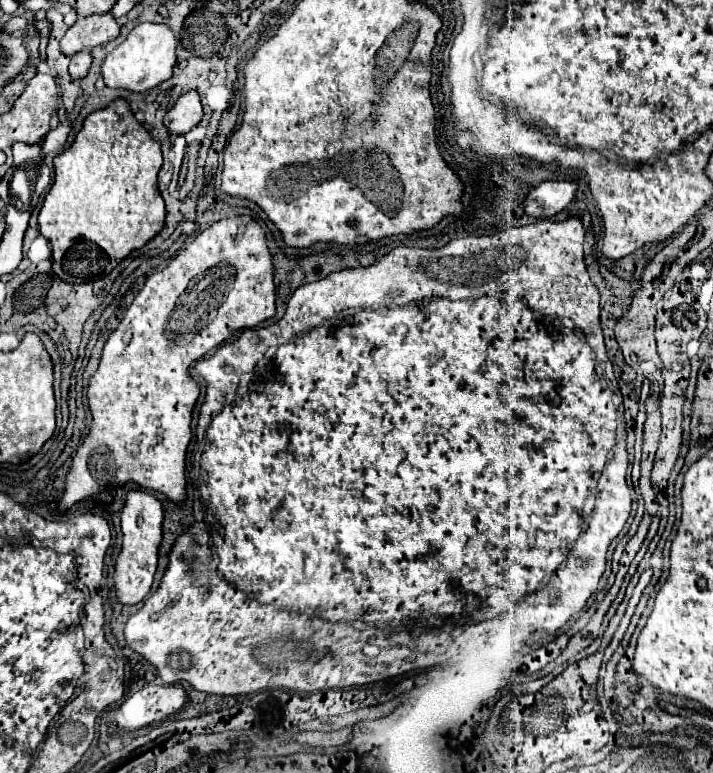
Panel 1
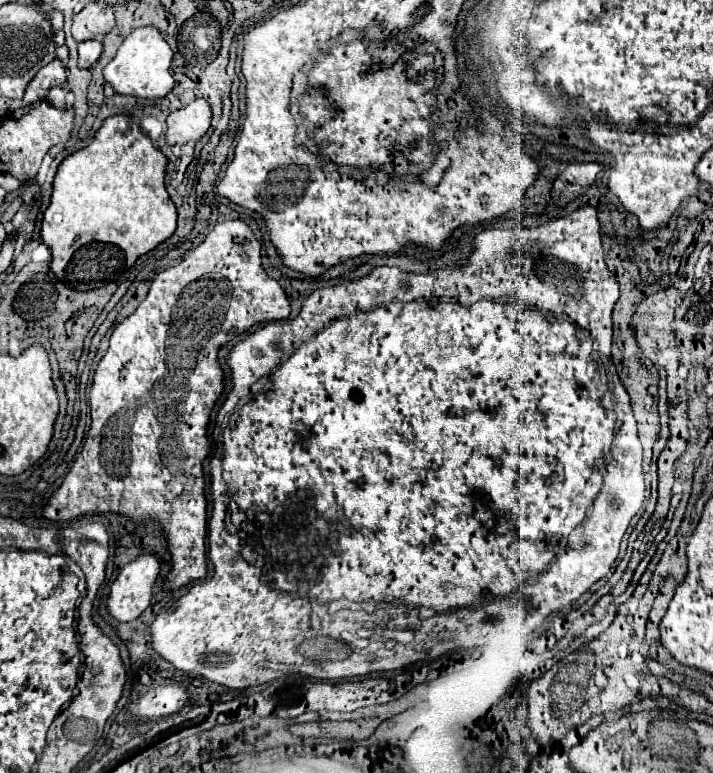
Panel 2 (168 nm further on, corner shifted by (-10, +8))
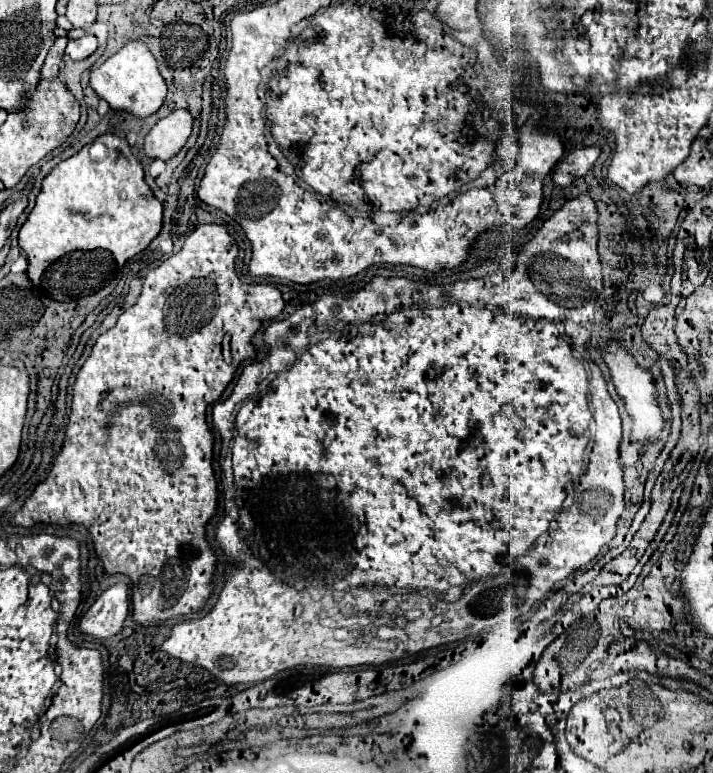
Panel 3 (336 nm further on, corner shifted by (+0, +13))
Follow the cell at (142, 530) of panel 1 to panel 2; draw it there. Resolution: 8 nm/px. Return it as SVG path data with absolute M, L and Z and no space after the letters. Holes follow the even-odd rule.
M145 554L129 562L111 586L107 610L117 622L131 622L149 606L151 588L159 576L159 558Z

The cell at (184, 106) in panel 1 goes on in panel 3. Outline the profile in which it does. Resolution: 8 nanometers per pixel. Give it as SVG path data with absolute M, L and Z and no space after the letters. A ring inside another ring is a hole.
M187 109L171 111L167 117L159 119L155 127L145 137L145 153L149 157L171 159L187 143L193 131L193 115Z

